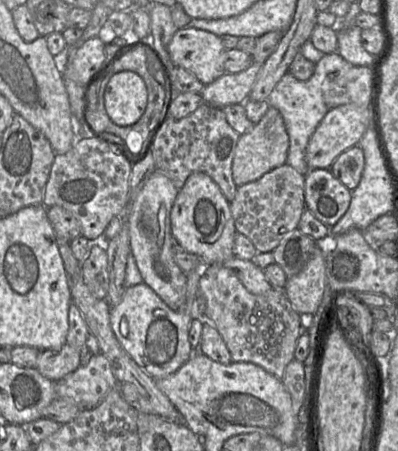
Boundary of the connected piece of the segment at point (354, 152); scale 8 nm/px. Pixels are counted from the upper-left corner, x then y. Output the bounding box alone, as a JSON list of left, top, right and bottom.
[329,145,364,191]

